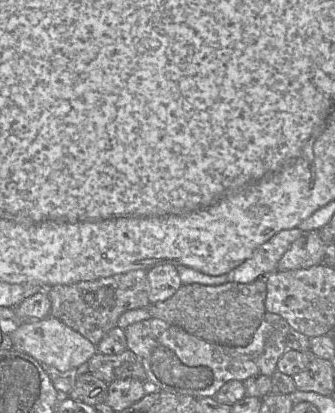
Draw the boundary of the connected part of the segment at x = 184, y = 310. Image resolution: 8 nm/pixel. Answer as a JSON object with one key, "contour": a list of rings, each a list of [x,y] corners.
{"contour":[[[264,278],[251,283],[227,282],[221,285],[182,284],[168,299],[147,307],[154,318],[178,326],[203,340],[233,347],[247,346],[266,313]]]}

